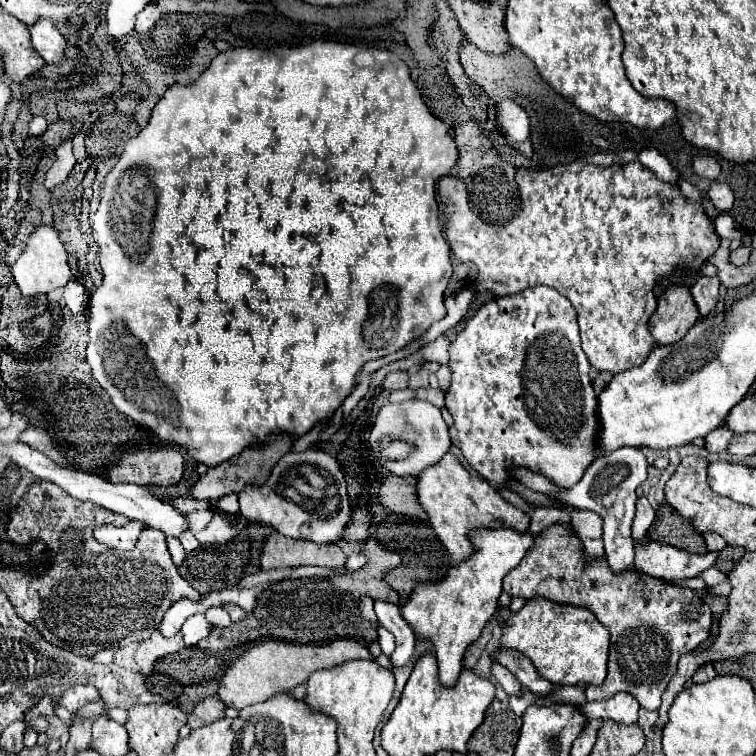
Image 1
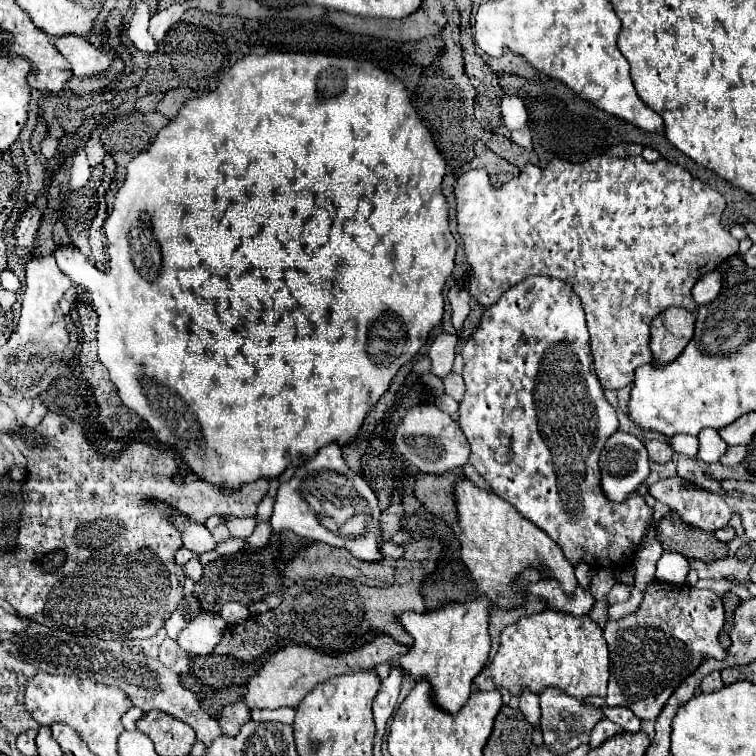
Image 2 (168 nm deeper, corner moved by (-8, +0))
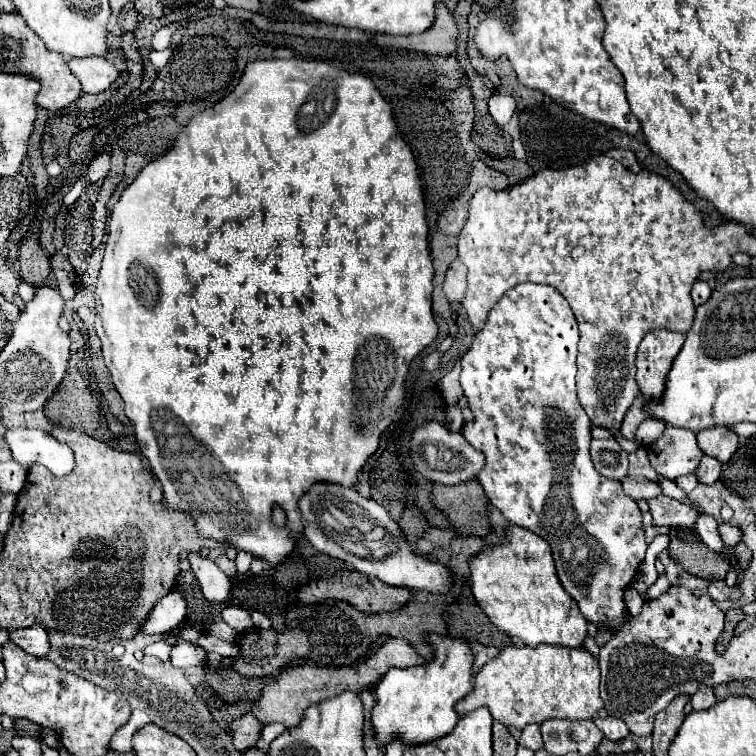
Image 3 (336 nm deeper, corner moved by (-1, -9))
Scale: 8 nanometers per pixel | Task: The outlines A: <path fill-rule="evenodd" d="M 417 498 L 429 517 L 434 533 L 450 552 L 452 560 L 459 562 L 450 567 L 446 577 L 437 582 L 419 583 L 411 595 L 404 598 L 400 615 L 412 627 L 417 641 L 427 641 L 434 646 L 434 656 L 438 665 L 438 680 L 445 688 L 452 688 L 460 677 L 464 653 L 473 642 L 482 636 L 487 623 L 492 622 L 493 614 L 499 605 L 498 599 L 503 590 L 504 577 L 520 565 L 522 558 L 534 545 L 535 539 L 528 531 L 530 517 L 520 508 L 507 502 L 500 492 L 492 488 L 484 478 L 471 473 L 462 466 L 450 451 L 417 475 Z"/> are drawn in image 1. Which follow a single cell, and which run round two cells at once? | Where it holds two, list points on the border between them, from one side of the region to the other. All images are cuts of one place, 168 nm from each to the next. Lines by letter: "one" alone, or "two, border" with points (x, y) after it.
A: two, border (527, 531), (521, 532), (505, 526), (473, 529), (470, 541), (474, 551), (459, 562)

